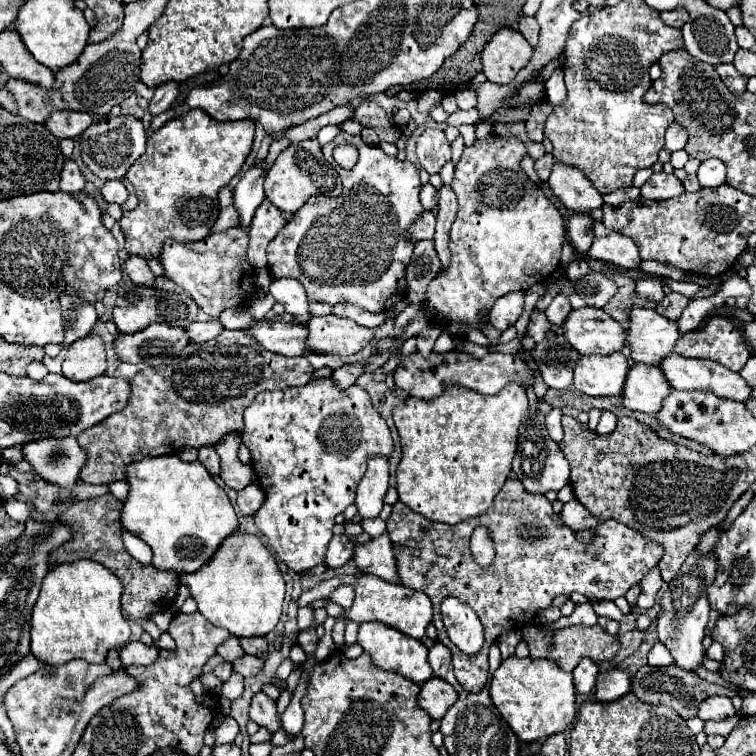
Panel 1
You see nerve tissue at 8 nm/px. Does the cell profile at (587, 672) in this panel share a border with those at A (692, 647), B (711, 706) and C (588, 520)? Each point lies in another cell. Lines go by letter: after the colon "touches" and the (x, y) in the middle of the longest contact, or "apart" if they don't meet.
A: apart
B: apart
C: apart

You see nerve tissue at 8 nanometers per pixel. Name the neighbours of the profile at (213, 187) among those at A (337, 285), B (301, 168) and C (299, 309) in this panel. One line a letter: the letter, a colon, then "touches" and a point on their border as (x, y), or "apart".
A: apart
B: apart
C: apart

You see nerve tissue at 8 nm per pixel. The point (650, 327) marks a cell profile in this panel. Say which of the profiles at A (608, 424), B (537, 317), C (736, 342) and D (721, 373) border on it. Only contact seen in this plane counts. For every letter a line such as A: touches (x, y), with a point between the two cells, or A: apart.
A: apart
B: apart
C: touches (675, 343)
D: touches (665, 357)

